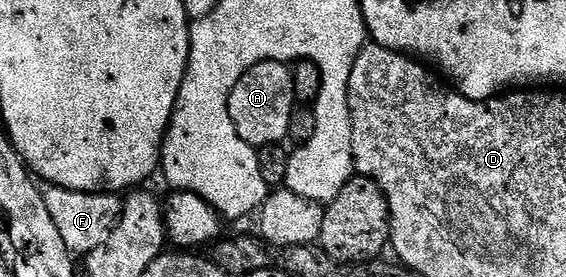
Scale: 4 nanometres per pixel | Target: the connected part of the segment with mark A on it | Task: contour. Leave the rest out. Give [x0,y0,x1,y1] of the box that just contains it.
[229,60,294,149]

